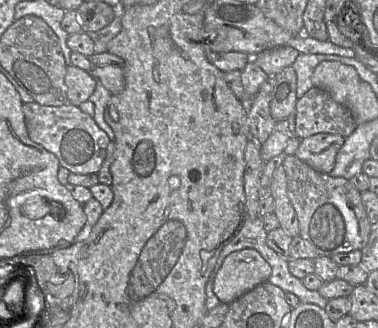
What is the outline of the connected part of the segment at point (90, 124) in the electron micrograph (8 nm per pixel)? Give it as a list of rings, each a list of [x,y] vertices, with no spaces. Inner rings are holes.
[[[31,102],[22,105],[22,112],[29,138],[53,153],[62,167],[75,174],[98,173],[110,139],[93,117],[70,103],[54,107]]]

